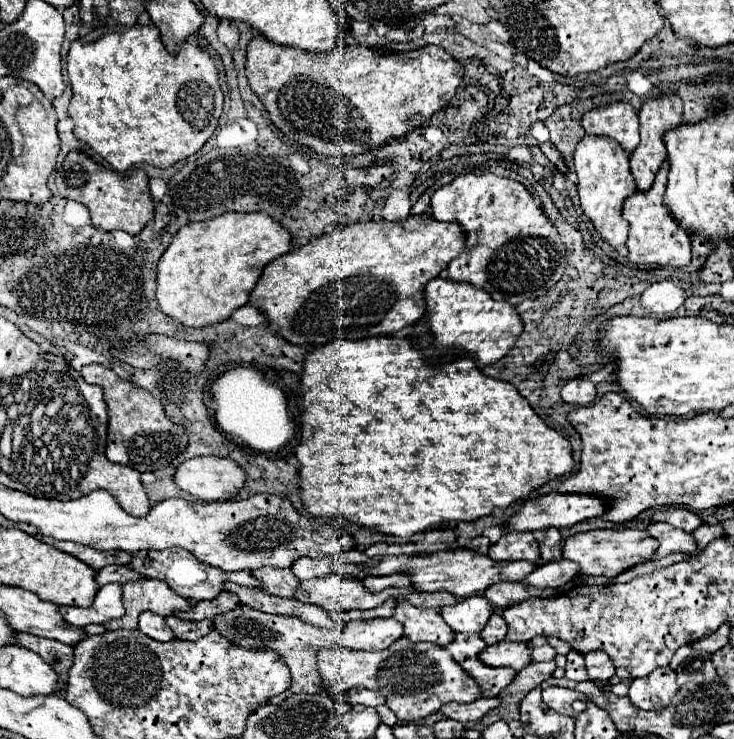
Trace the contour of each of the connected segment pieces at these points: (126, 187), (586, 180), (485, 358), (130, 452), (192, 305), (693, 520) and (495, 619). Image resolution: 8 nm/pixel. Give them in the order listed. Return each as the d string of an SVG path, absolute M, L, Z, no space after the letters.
M71 150L63 160L63 166L57 172L55 182L63 198L81 202L89 208L93 226L101 230L107 232L125 230L131 236L137 236L145 228L145 224L153 218L153 198L149 194L149 178L143 168L133 168L127 170L125 174L119 174L111 168L99 166L87 154Z
M585 134L575 148L575 172L579 178L577 190L583 212L591 218L593 226L597 228L605 242L609 242L613 248L623 246L629 232L623 220L623 202L629 194L637 190L635 178L629 168L629 154L623 148L619 148L615 140Z
M433 278L425 288L427 318L439 350L461 348L483 364L493 364L509 354L515 340L523 332L523 320L515 306L493 300L485 290L477 290L467 282L449 278Z
M101 364L83 366L81 376L85 382L97 384L105 392L105 402L109 406L109 440L105 454L111 462L131 466L137 472L155 472L169 466L187 448L185 430L167 418L163 404L147 390L119 378L111 368Z
M227 212L223 216L209 218L205 222L189 222L171 240L157 266L157 302L159 310L179 320L183 326L203 328L227 320L237 308L249 302L249 294L255 288L261 270L273 258L287 254L293 248L291 232L277 220L267 218L265 212Z
M661 508L655 512L653 522L669 522L685 532L693 532L701 526L701 518L695 512L689 512L685 508Z
M495 612L495 616L491 616L489 622L487 622L487 626L483 628L481 638L483 638L487 644L497 644L497 642L505 640L505 634L507 634L507 622L503 620L501 614Z

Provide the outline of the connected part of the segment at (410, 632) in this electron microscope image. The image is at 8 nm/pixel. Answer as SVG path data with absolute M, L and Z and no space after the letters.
M399 602L395 606L393 618L397 618L405 626L405 636L411 642L435 642L439 646L447 646L449 640L455 640L455 632L443 624L443 616L433 608L417 608L409 602Z

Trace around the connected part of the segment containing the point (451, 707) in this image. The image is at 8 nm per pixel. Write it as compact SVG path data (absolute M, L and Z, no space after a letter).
M479 698L475 702L469 704L459 704L459 702L451 702L451 704L443 704L443 708L439 710L445 718L457 720L457 722L471 722L471 720L479 720L483 718L489 710L499 706L499 698Z

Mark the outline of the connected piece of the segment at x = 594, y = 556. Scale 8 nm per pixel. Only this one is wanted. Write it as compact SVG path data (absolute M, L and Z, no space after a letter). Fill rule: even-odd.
M589 530L565 540L563 558L581 566L585 576L617 576L641 562L647 562L657 552L657 540L647 530Z

